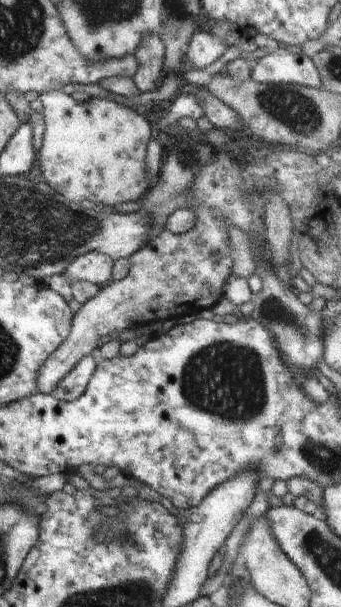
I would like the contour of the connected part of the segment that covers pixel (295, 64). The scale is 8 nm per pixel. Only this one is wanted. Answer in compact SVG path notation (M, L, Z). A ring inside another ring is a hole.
M284 49L271 51L251 66L251 78L260 83L289 83L320 88L320 76L312 58Z

